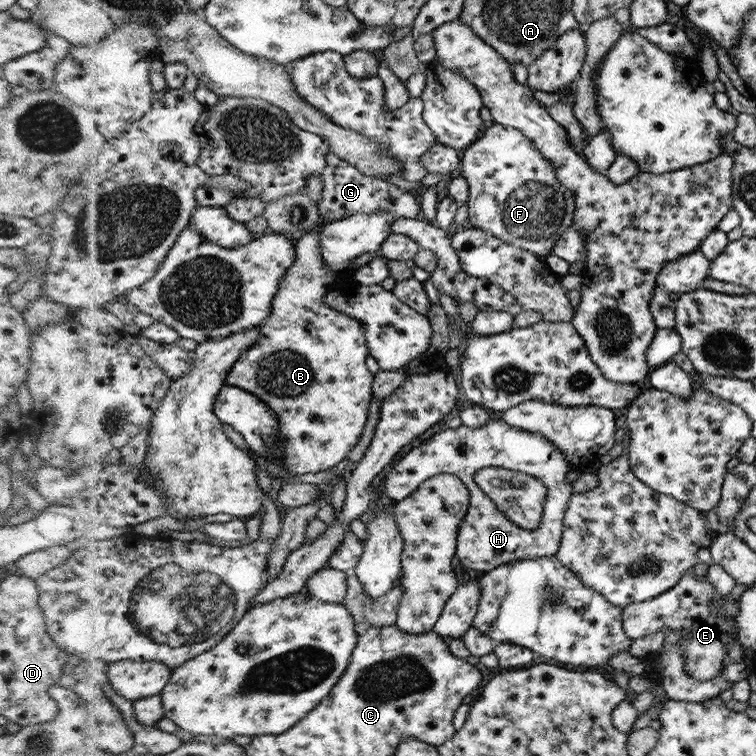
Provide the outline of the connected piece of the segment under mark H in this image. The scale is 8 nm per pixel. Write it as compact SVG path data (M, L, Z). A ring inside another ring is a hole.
M489 419L487 424L480 428L461 424L459 428L446 428L425 437L418 445L410 448L401 460L398 459L392 464L389 473L382 481L382 489L386 495L385 499L390 500L390 504L398 504L404 498L410 497L424 481L438 474L455 474L463 479L470 491L471 502L459 529L460 542L456 556L466 568L472 568L483 574L512 561L555 556L559 552L563 521L573 493L566 474L572 469L574 467L568 463L562 451L544 435L508 426L503 420ZM486 467L519 470L530 477L536 477L548 487L538 528L528 530L514 525L476 485L474 473Z

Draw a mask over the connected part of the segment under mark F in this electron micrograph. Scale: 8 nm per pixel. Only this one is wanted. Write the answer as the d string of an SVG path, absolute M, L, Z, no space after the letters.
M494 122L467 149L461 151L461 176L468 182L468 223L474 229L493 234L502 242L546 258L558 238L575 224L575 198L556 178L555 166L534 145L531 138Z

